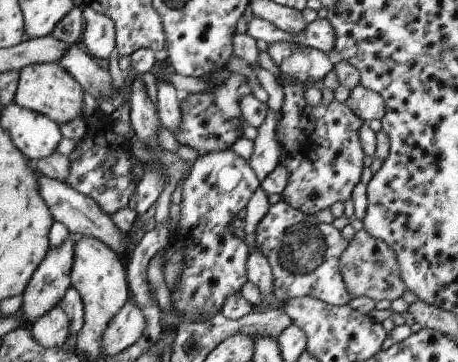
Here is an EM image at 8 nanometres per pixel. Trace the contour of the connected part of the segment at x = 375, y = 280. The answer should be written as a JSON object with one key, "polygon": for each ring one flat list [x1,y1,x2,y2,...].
{"polygon":[[360,229,348,242,346,250,340,257,339,269,345,287,353,299,363,296,376,302,381,300,392,302,401,298,407,291,401,279,396,253,384,241,374,238,364,229]]}

